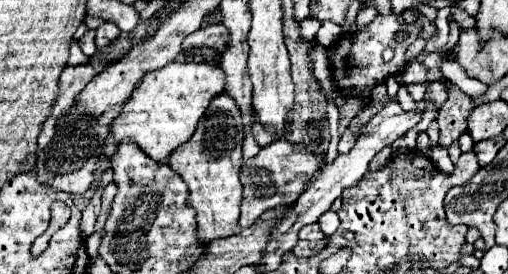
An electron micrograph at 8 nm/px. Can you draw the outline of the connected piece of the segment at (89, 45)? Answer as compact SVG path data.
M87 30L85 32L85 36L79 40L79 46L81 46L81 50L87 54L87 56L93 56L95 54L95 50L97 50L97 46L95 46L95 30Z

